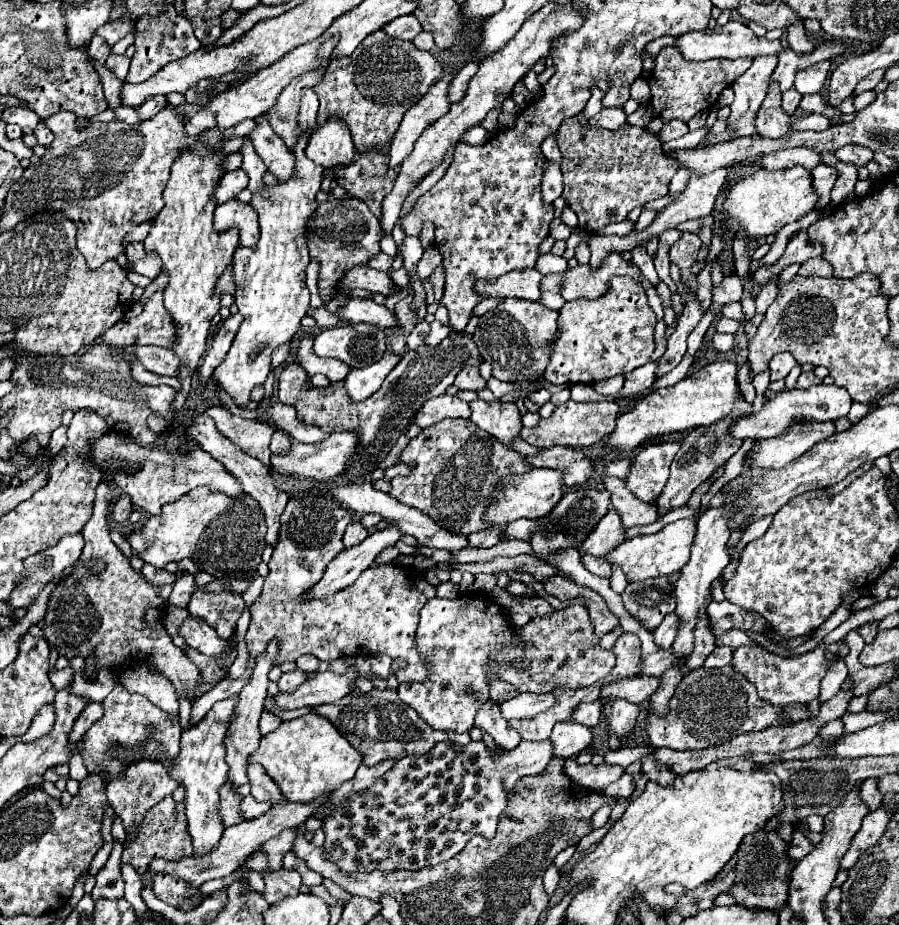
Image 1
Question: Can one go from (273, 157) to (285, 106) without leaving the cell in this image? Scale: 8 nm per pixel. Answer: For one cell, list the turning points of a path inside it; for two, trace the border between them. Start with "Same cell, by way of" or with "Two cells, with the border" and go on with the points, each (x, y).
Two cells, with the border (263, 117), (268, 121), (268, 124), (270, 124), (270, 126), (274, 129), (274, 132), (282, 139), (282, 142), (286, 144), (286, 146), (292, 151)

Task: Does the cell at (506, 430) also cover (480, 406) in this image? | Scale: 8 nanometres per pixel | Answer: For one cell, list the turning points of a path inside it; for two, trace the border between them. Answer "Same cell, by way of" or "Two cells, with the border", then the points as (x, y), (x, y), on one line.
Same cell, by way of (488, 424)

